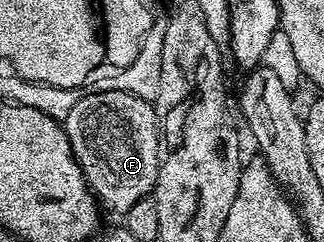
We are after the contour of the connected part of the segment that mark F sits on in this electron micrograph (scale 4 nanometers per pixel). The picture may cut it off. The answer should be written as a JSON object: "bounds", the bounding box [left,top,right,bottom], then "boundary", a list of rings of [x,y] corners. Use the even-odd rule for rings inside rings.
{"bounds":[64,90,158,216],"boundary":[[[123,90],[96,92],[76,100],[64,119],[66,135],[74,153],[74,159],[80,164],[84,180],[90,191],[98,199],[103,211],[111,210],[118,216],[124,216],[136,200],[147,197],[153,191],[158,175],[158,117],[153,101],[129,94]]]}

